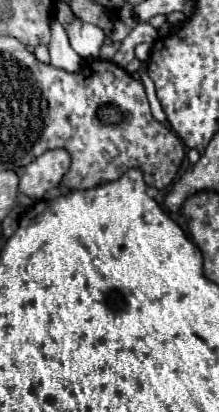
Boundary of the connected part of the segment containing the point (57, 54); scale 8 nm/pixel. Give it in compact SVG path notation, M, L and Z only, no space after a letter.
M56 18L50 20L50 34L52 34L50 44L48 44L50 58L52 58L50 64L56 68L62 68L62 70L68 70L68 72L78 72L82 68L84 60L72 50L66 30Z

